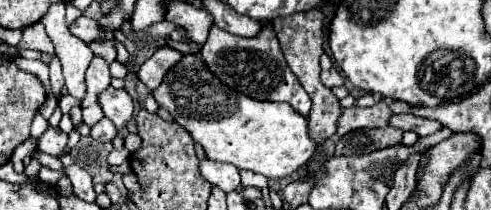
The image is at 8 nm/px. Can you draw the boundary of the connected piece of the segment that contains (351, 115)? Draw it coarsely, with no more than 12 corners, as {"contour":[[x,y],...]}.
{"contour":[[389,100],[371,108],[345,108],[339,136],[363,128],[387,128]]}

